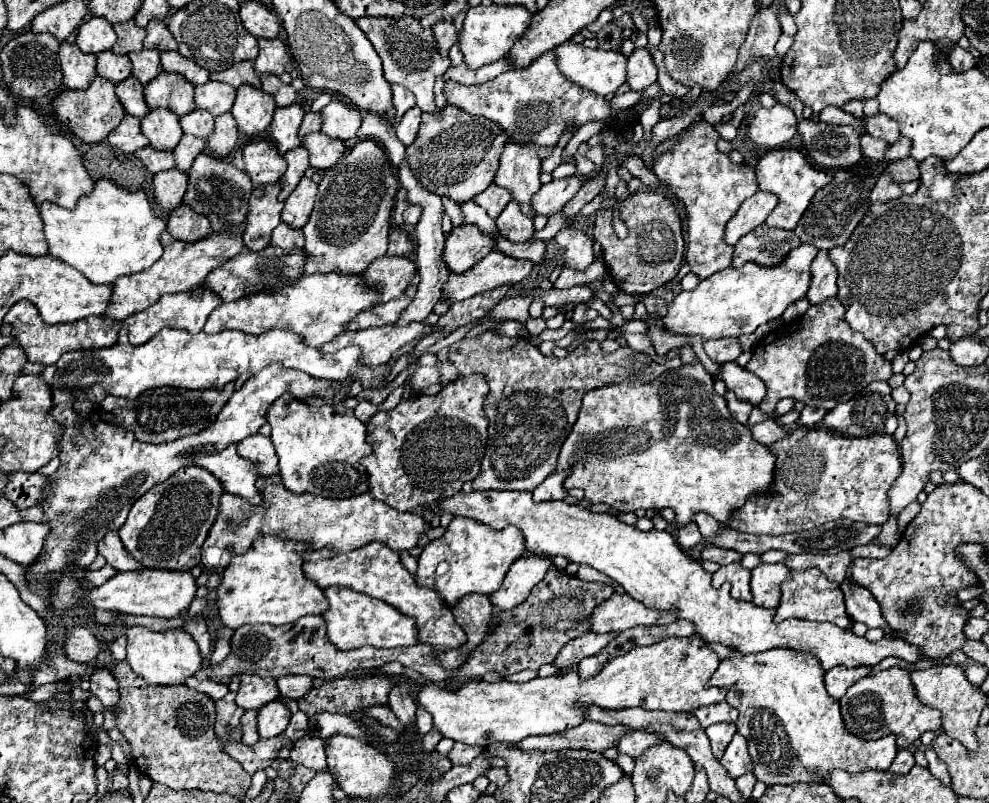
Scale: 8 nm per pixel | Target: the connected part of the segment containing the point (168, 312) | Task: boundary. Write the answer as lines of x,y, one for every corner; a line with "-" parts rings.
195,289
187,293
163,295
161,299
161,313
155,319
155,331
163,327
185,329
191,334
203,331
203,325
211,311
219,307
223,301
211,289

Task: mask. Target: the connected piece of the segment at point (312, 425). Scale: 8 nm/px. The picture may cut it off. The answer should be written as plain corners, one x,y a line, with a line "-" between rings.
279,397
269,413
271,441
279,457
279,475
283,485
293,493
313,493
319,497
345,499
369,491
369,475
359,463
371,445
365,439
365,423
343,405
313,407
295,397

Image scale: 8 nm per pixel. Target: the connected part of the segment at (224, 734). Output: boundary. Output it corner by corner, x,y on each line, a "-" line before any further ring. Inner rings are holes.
227,693
223,699
219,699
215,703
215,709
217,709
217,721
215,721
217,737
225,741
241,741
239,719
243,715
243,709
235,705
235,693

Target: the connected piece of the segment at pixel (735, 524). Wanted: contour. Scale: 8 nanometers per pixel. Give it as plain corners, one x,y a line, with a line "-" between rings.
793,427
791,435
769,449
777,457
773,491
765,497
751,495
723,527
753,535
785,535
837,519
863,523
885,523
889,519
889,489
901,475
899,449
893,437
885,433
845,437
819,427

